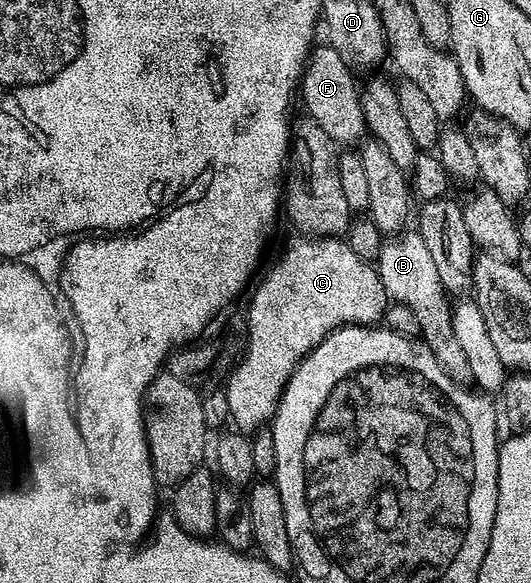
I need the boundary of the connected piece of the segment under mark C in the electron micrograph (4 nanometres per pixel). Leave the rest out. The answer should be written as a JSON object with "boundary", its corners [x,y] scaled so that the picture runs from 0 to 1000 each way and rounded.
{"boundary":[[[569,401],[550,403],[550,412],[533,425],[533,434],[512,449],[493,468],[495,482],[488,489],[478,489],[480,503],[473,508],[473,516],[465,521],[465,576],[461,575],[461,595],[448,612],[446,623],[433,633],[435,647],[424,657],[424,671],[427,674],[427,712],[439,722],[441,732],[460,744],[478,743],[484,736],[501,729],[505,722],[516,715],[518,705],[525,700],[525,684],[533,681],[537,662],[544,655],[548,643],[556,640],[556,630],[565,624],[576,611],[580,611],[591,597],[610,583],[621,569],[633,569],[638,563],[650,563],[663,556],[682,556],[685,559],[706,559],[723,547],[733,520],[733,509],[725,491],[714,475],[712,458],[697,446],[682,446],[672,443],[672,436],[665,436],[665,429],[655,422],[652,410],[633,408],[629,405],[574,405]]]}

